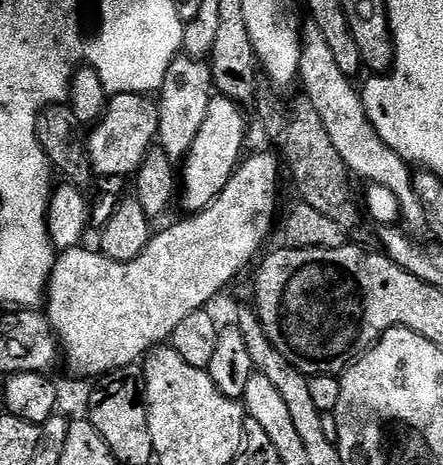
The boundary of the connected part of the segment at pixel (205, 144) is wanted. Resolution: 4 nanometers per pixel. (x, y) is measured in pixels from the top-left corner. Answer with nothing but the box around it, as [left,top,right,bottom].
[179,94,245,214]

